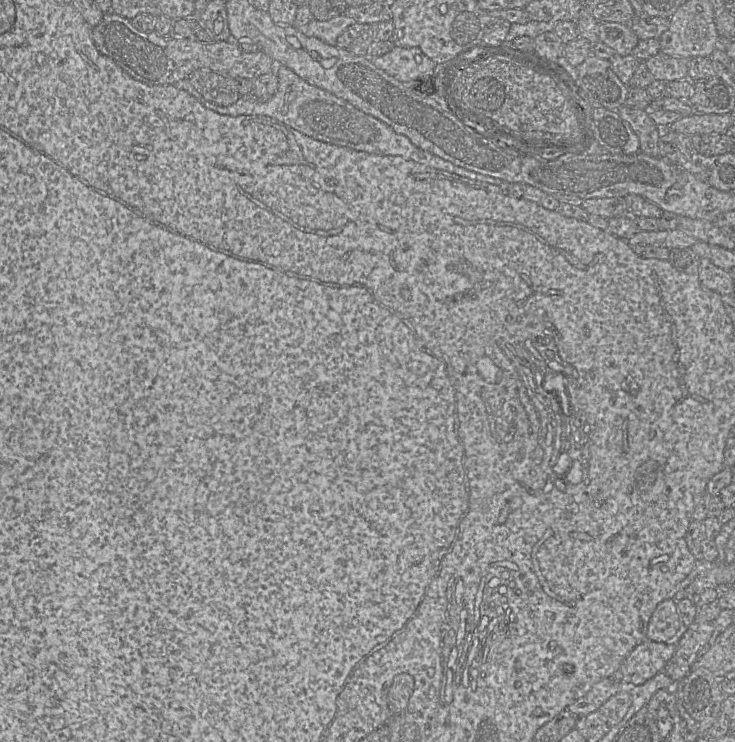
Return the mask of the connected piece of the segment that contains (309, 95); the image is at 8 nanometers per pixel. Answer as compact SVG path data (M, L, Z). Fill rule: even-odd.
M276 64L275 73L278 78L278 88L274 96L268 101L261 102L252 96L241 96L230 106L219 106L207 101L191 84L188 78L174 84L197 99L205 108L221 115L263 115L274 118L287 126L321 142L349 148L355 151L366 152L378 156L395 156L413 161L426 167L438 169L477 182L485 182L498 187L502 179L484 175L445 160L435 154L415 146L406 136L396 133L390 126L377 118L362 112L342 98L311 85L300 78L291 69Z

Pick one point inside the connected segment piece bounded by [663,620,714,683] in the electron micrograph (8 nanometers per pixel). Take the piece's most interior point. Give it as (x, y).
(691, 642)

